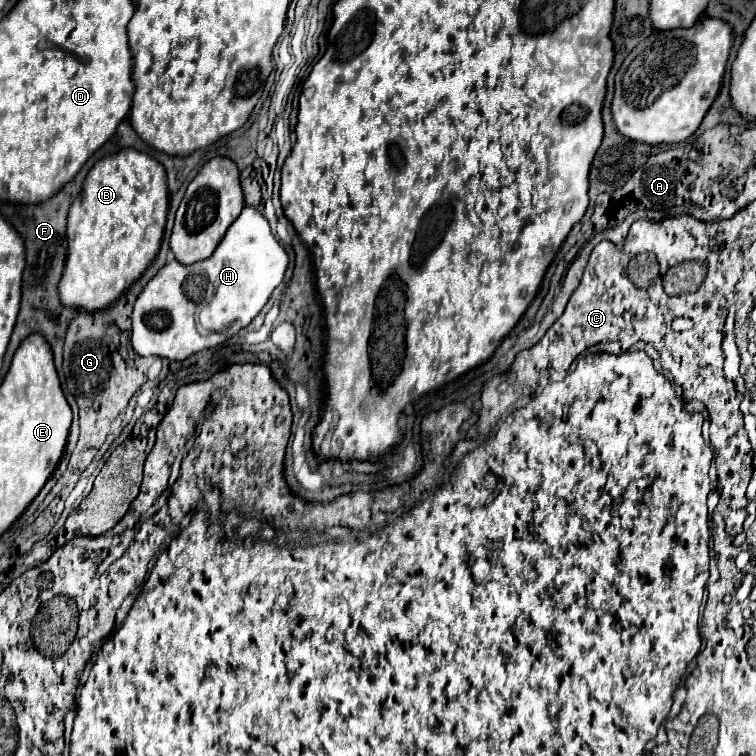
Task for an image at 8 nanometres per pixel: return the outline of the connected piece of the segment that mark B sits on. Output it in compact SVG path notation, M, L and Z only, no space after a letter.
M122 149L100 159L84 179L82 191L74 199L68 215L68 257L60 281L60 299L66 307L100 311L110 307L154 261L160 251L168 213L168 185L164 167L134 149Z

